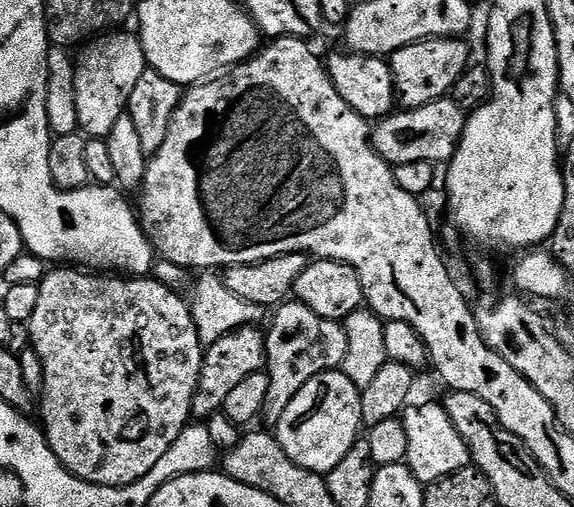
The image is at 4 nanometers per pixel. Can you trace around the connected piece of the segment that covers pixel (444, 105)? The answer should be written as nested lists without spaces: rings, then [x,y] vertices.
[[[444,97],[429,105],[396,110],[378,120],[371,132],[371,146],[392,168],[409,165],[409,161],[447,165],[455,156],[466,123],[465,112],[450,97]]]

